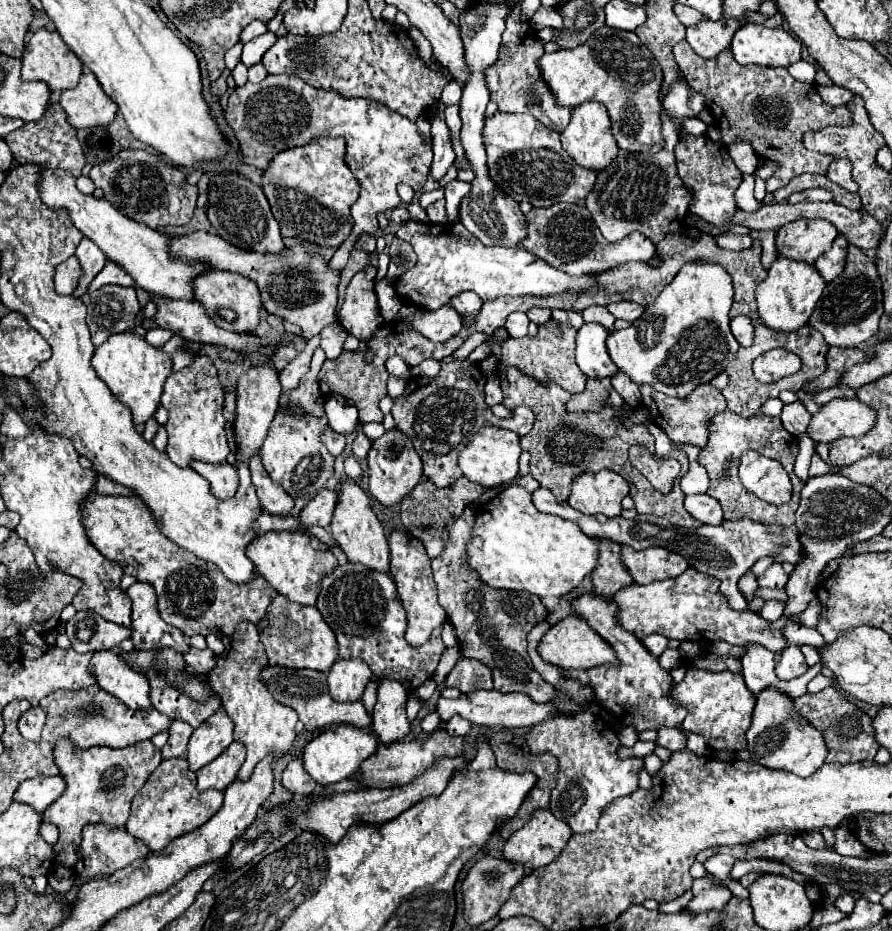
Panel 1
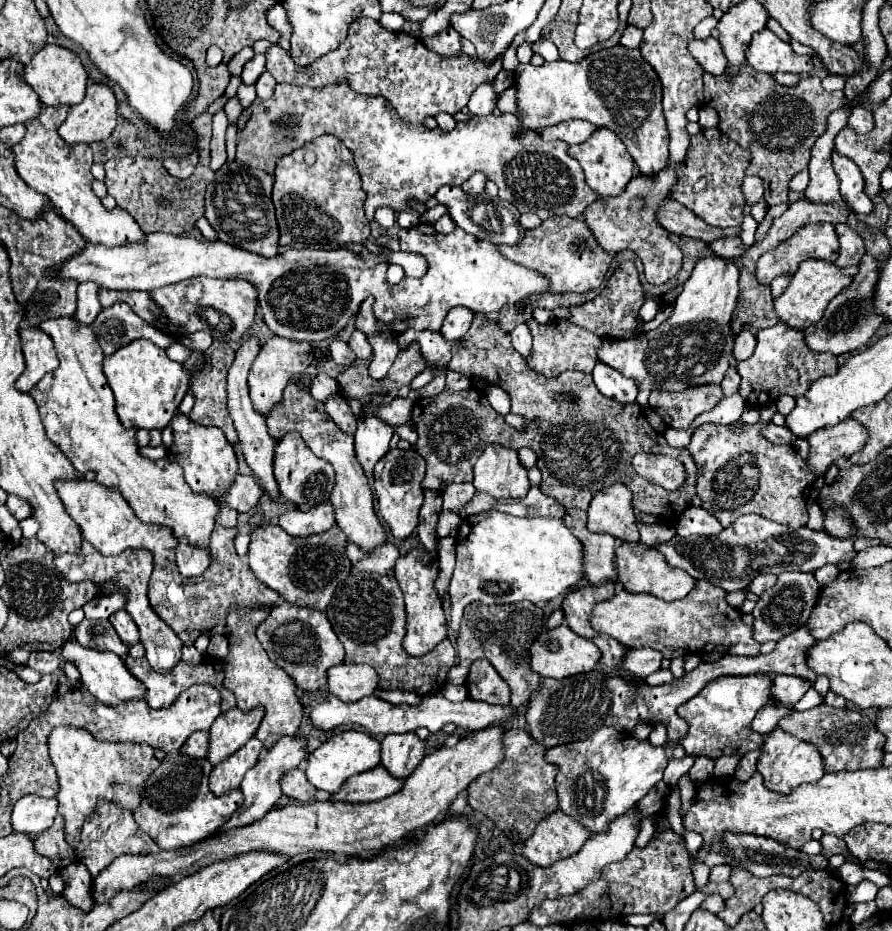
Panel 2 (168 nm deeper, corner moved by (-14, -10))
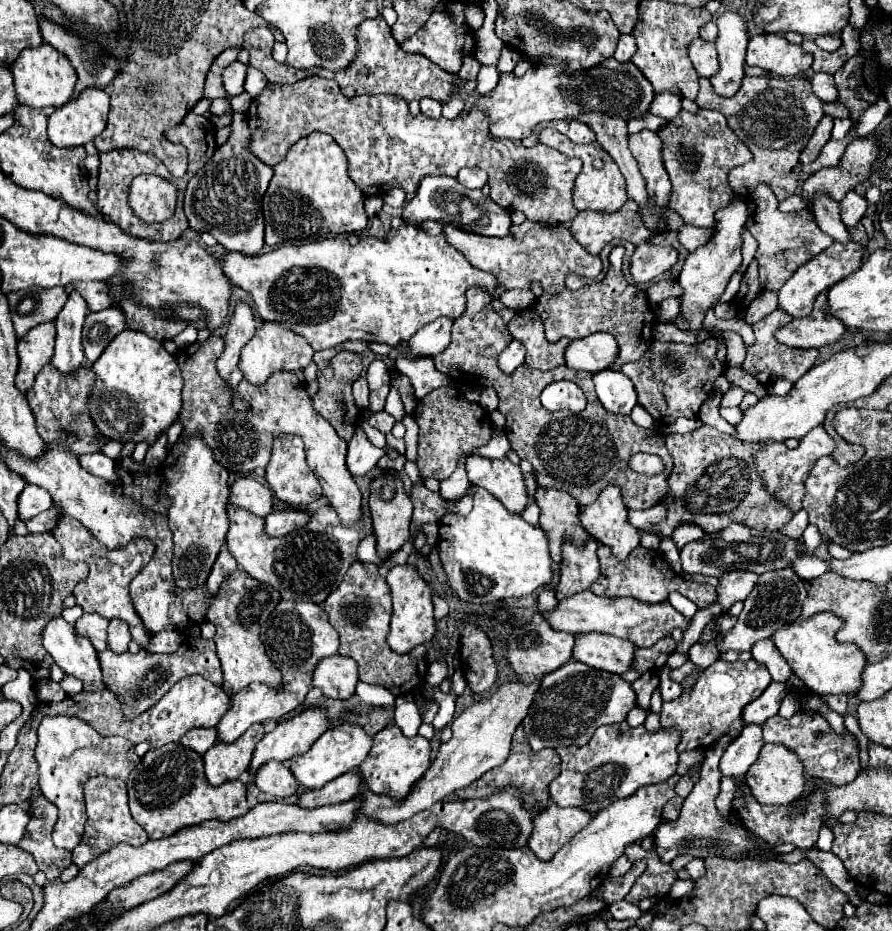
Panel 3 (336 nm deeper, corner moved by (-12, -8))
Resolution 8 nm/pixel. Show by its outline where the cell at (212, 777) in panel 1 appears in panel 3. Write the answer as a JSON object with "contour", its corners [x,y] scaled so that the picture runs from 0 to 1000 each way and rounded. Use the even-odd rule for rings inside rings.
{"contour":[[[284,778],[272,791],[268,791],[263,797],[252,799],[243,797],[228,810],[230,818],[230,834],[234,842],[243,844],[248,840],[261,838],[270,834],[275,827],[279,827],[281,812],[286,806],[286,799],[295,793],[297,784],[293,778]]]}

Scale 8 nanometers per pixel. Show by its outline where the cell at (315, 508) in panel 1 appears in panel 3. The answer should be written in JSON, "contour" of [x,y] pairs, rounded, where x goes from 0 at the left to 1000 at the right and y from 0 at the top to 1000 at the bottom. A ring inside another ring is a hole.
{"contour":[[[308,548],[297,556],[297,574],[299,576],[320,576],[333,567],[337,567],[346,559],[344,550],[337,548]]]}

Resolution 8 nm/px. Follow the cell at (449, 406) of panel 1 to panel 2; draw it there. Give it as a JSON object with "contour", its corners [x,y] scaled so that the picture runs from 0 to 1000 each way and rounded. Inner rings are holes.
{"contour":[[[535,417],[517,421],[494,421],[488,430],[465,430],[463,455],[470,466],[467,485],[479,496],[479,511],[474,516],[476,526],[499,528],[503,520],[530,518],[530,498],[541,488],[546,477],[564,477],[568,481],[593,481],[604,464],[604,453],[595,455],[589,464],[573,460],[562,445],[557,445],[544,430],[544,423]]]}

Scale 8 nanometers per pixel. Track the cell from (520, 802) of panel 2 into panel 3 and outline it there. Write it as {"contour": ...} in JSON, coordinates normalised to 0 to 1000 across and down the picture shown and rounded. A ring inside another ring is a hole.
{"contour":[[[582,780],[582,782],[577,784],[577,791],[575,791],[575,801],[573,801],[571,814],[568,814],[562,823],[557,823],[557,825],[544,829],[539,836],[535,836],[533,840],[528,840],[526,844],[512,849],[512,855],[515,855],[517,859],[544,857],[544,855],[557,851],[557,849],[559,849],[562,844],[566,844],[566,842],[577,842],[580,846],[584,846],[584,855],[589,857],[589,868],[591,868],[598,876],[602,876],[602,874],[613,866],[613,859],[615,859],[615,840],[618,840],[624,831],[627,831],[627,814],[624,814],[624,808],[622,808],[620,803],[609,803],[609,806],[604,806],[604,808],[598,808],[595,801],[593,801],[593,797],[591,797],[591,793],[589,793],[586,782]]]}

